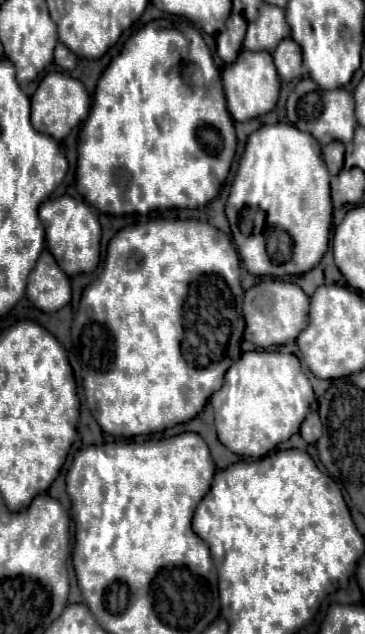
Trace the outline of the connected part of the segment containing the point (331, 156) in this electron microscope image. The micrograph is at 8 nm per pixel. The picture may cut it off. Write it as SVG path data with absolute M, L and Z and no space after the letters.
M331 142L323 146L323 160L331 176L337 176L339 170L343 168L343 154L345 154L345 146L341 142Z

